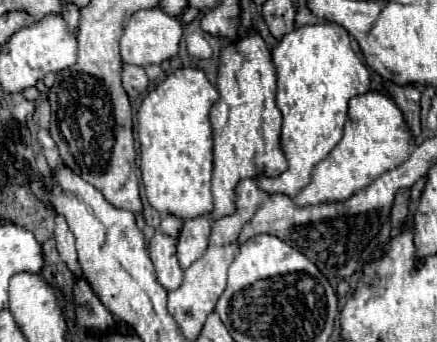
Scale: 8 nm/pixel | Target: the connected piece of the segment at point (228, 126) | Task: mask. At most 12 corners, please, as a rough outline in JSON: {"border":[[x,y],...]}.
{"border":[[258,33],[222,49],[212,221],[242,179],[288,169]]}

